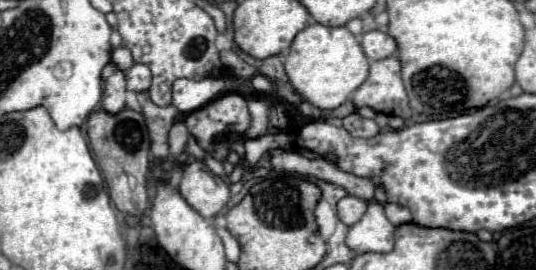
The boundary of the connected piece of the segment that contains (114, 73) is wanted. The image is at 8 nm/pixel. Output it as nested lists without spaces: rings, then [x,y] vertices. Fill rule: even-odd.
[[[109,62],[101,72],[101,80],[103,108],[111,114],[117,114],[125,106],[125,74],[115,62]]]

